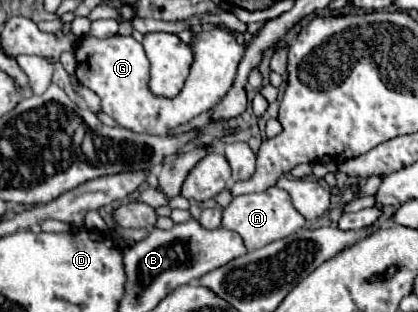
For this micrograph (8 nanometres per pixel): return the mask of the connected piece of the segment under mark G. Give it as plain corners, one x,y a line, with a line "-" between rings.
200,30
196,40
192,42
194,64
190,68
190,76
186,78
184,88
174,98
162,98
150,92
148,80
148,58
144,56
144,48
132,36
108,36
94,38
82,36
78,38
78,46
74,50
76,56
76,78
82,86
90,88
100,96
102,112
114,118
118,126
124,126
134,132
146,134
166,134
178,128
182,122
190,122
202,112
214,108
232,88
236,78
236,68
244,56
244,46
238,46
234,36
220,30

